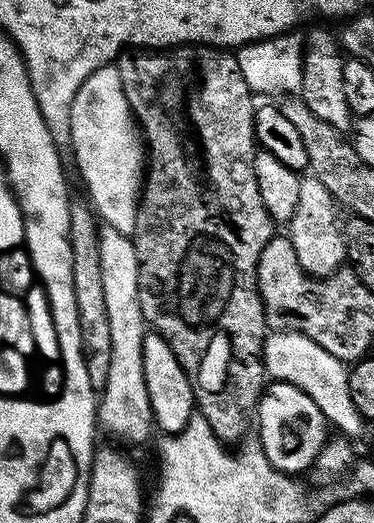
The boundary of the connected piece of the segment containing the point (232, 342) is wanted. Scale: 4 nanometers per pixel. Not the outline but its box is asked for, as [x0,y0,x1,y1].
[114,45,274,445]

